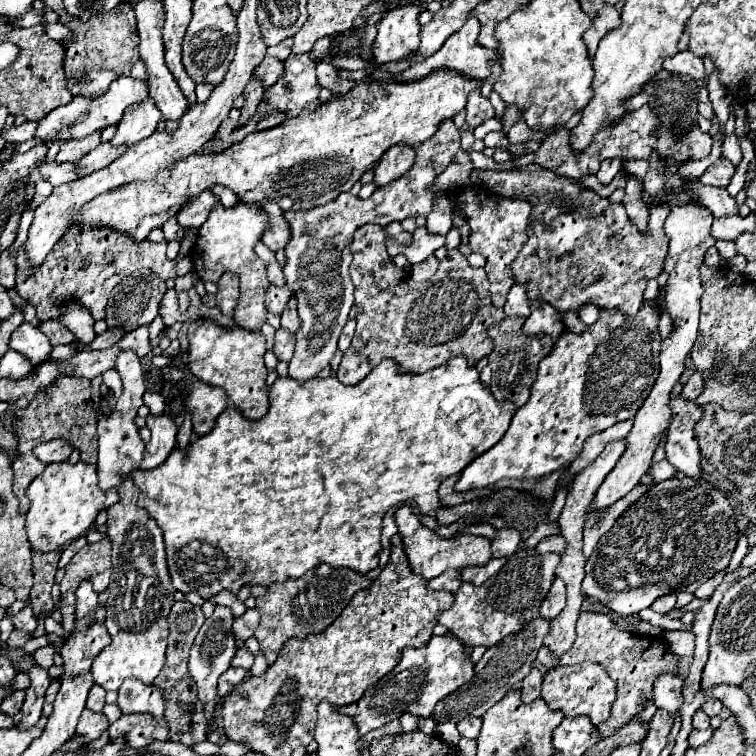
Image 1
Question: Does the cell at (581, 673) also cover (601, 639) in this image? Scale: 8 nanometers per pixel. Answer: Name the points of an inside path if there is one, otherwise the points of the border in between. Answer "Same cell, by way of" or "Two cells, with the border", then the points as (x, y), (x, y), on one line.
Two cells, with the border (549, 669), (559, 665), (573, 666), (585, 661), (595, 662), (604, 667), (608, 676), (616, 683), (616, 699), (608, 720), (597, 727)

